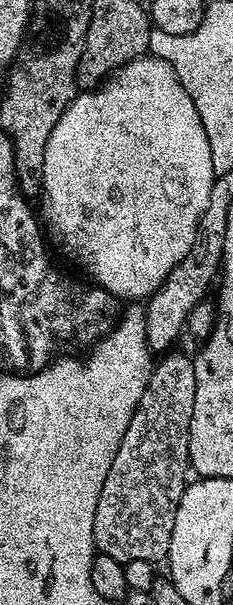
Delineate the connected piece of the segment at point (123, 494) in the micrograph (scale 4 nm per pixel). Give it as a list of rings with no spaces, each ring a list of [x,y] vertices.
[[[165,354],[161,358],[165,359],[153,366],[142,401],[138,403],[138,409],[130,419],[130,425],[126,427],[124,439],[118,445],[118,453],[114,453],[110,473],[106,473],[106,481],[102,481],[102,493],[98,493],[98,509],[94,509],[94,541],[97,552],[106,557],[114,557],[123,564],[130,561],[156,563],[167,556],[170,537],[174,533],[174,517],[190,479],[188,442],[196,392],[194,359],[191,354],[172,354]]]

